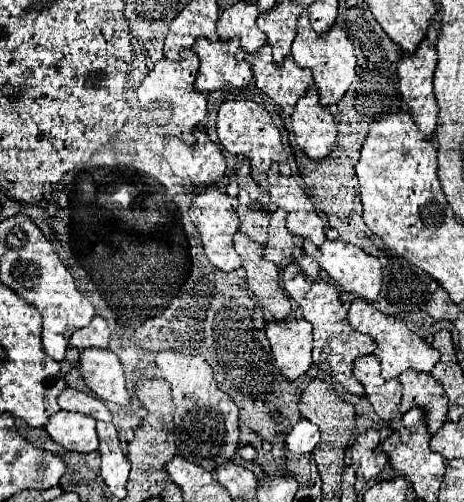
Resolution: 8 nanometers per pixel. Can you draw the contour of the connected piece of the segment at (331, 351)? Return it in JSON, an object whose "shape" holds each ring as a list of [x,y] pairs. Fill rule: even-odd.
{"shape":[[[297,263],[293,265],[293,299],[303,309],[303,317],[313,325],[313,363],[327,371],[335,381],[339,381],[349,393],[363,395],[363,385],[353,377],[355,357],[369,355],[375,351],[375,341],[365,333],[355,331],[347,321],[347,309],[339,299],[339,291],[333,283],[317,283],[301,273]]]}

